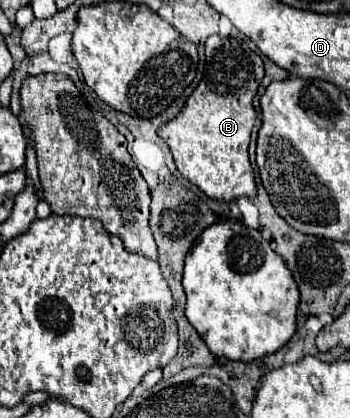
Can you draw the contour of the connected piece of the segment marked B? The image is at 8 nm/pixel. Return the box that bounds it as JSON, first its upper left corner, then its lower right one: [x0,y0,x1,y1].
[157,35,263,201]

